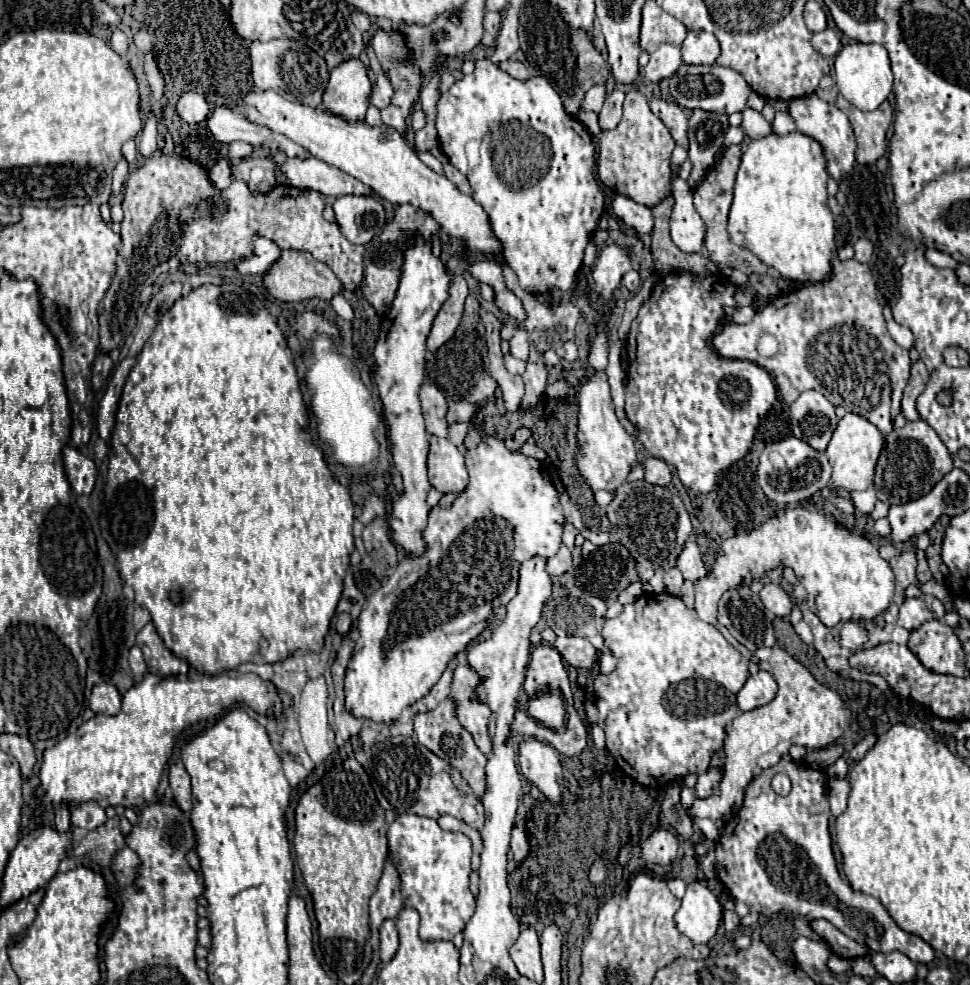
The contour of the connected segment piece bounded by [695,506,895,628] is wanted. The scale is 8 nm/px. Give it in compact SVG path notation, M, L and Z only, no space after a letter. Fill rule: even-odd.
M789 506L763 520L745 536L727 538L721 550L723 554L715 556L709 574L695 584L695 612L709 624L717 624L717 604L723 592L787 566L793 568L797 580L807 590L809 610L829 628L847 620L875 618L893 602L895 576L879 556L877 546L853 526L825 512Z

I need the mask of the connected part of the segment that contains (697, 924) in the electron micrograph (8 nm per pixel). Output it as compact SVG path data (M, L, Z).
M687 884L687 892L681 900L681 908L675 914L679 932L691 938L695 944L707 944L723 920L723 908L717 896L703 884Z

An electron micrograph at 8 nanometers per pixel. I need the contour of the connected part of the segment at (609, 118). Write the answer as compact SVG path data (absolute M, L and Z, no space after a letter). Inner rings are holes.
M619 88L607 94L605 104L603 104L601 112L599 112L599 128L601 130L613 130L613 128L617 128L617 124L621 120L623 100L625 100L625 92L619 90Z

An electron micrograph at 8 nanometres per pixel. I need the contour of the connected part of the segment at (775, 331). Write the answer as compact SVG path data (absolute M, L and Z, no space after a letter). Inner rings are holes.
M835 260L831 268L831 276L827 280L815 284L803 284L801 290L797 290L797 300L791 300L791 296L781 296L773 300L771 304L765 306L763 312L757 312L757 320L749 324L755 330L769 332L779 340L779 352L773 358L761 358L755 350L757 340L745 340L745 324L743 326L735 322L725 324L721 332L713 336L713 346L717 354L721 354L723 358L749 360L763 366L775 378L775 384L787 404L791 404L803 390L813 388L819 390L823 396L827 396L831 404L843 406L847 412L867 418L871 424L879 428L879 432L883 432L883 436L887 436L893 430L893 418L901 412L899 402L903 396L903 388L909 380L911 360L909 360L909 352L897 346L893 338L887 334L887 324L883 320L881 306L877 302L875 292L877 290L869 266L857 260L847 260L847 262ZM805 306L813 310L811 320L803 320L799 316L799 310Z

